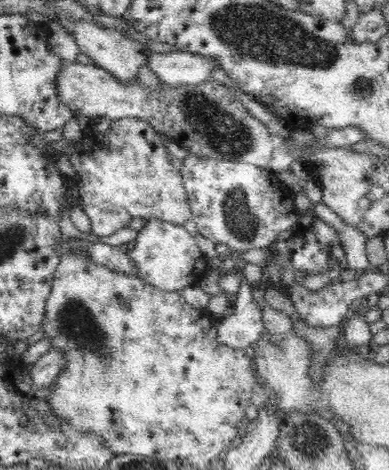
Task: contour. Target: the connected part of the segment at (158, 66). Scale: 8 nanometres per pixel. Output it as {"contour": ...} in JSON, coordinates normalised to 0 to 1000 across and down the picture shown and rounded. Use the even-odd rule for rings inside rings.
{"contour":[[[445,109],[434,113],[383,111],[375,136],[422,179],[483,183],[542,170],[542,155],[558,149],[560,132],[542,121],[501,113]]]}

